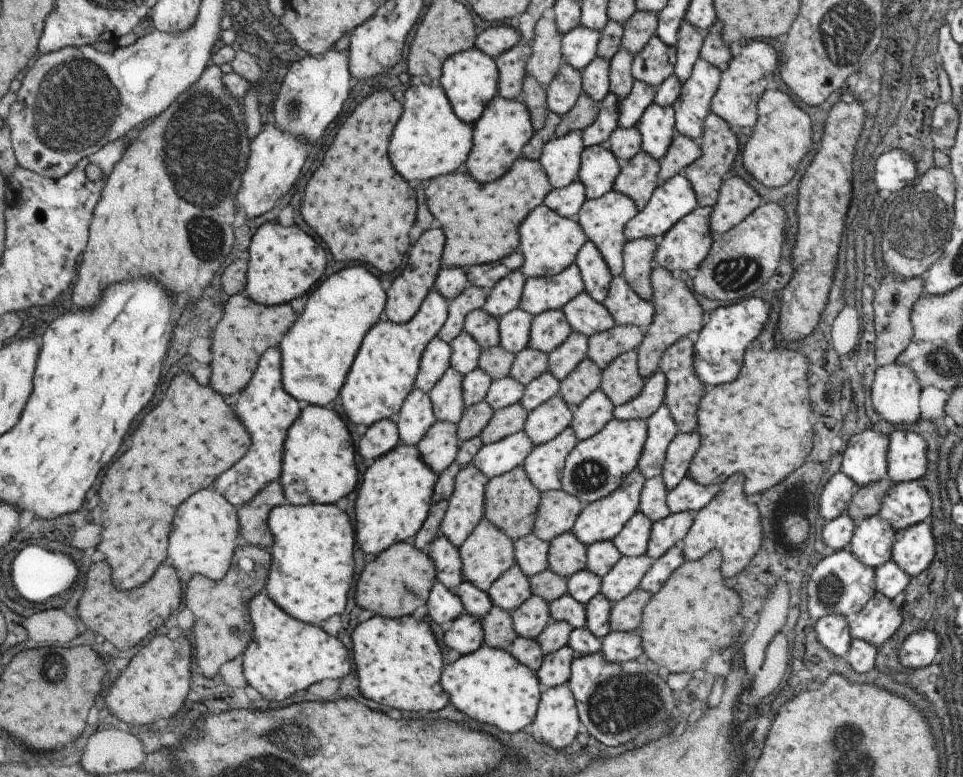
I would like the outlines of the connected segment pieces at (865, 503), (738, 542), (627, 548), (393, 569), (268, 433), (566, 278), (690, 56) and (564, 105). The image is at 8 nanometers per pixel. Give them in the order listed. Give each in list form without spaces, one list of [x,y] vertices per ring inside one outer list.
[[[885,476],[881,480],[856,488],[845,513],[855,521],[855,524],[868,516],[878,514],[885,497],[884,492],[891,485],[893,484],[890,478]]]
[[[732,474],[722,482],[712,499],[700,511],[693,513],[693,522],[679,544],[684,560],[700,559],[706,552],[715,549],[722,556],[720,571],[723,578],[735,576],[752,562],[753,556],[763,547],[760,511],[757,504],[747,500],[743,487],[744,474]]]
[[[637,511],[621,530],[612,538],[621,556],[636,557],[646,552],[652,522],[642,513]]]
[[[396,542],[377,554],[370,562],[364,563],[355,590],[357,606],[371,610],[373,615],[399,618],[426,604],[428,592],[436,580],[433,559],[410,542]]]
[[[270,348],[262,356],[255,376],[245,387],[241,394],[241,400],[237,404],[237,414],[253,432],[253,448],[249,448],[249,454],[233,466],[233,470],[225,472],[217,480],[217,490],[236,507],[240,508],[251,502],[269,483],[279,481],[281,478],[281,461],[283,443],[287,429],[302,411],[299,409],[299,402],[283,387],[283,373],[281,372],[281,349]]]
[[[571,263],[551,278],[525,278],[518,307],[534,317],[549,309],[560,309],[583,290],[579,269]]]
[[[685,19],[681,21],[677,31],[676,61],[673,74],[684,83],[689,78],[693,63],[699,59],[699,50],[704,39],[704,33],[691,26]]]
[[[565,62],[558,68],[553,80],[546,86],[546,107],[561,116],[565,114],[582,93],[580,71]]]

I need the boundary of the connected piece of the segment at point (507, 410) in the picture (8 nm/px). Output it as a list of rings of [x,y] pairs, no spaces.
[[[519,403],[492,411],[489,422],[479,433],[483,445],[497,442],[524,427],[528,412]]]

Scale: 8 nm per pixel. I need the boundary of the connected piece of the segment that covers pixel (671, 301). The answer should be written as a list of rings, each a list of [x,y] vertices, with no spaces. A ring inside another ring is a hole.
[[[659,266],[652,267],[650,272],[652,288],[652,305],[654,315],[651,324],[646,328],[642,341],[636,348],[638,359],[636,362],[638,373],[646,380],[657,371],[662,352],[669,348],[676,340],[689,334],[696,334],[701,330],[706,313],[697,303],[695,296],[678,277]]]

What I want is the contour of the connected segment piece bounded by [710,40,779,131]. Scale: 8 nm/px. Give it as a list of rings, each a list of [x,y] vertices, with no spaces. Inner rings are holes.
[[[753,40],[742,45],[739,54],[731,57],[727,68],[720,72],[717,90],[710,100],[710,112],[720,116],[734,131],[740,128],[753,128],[756,123],[756,106],[765,86],[773,78],[773,70],[777,68],[778,54],[767,42]]]

